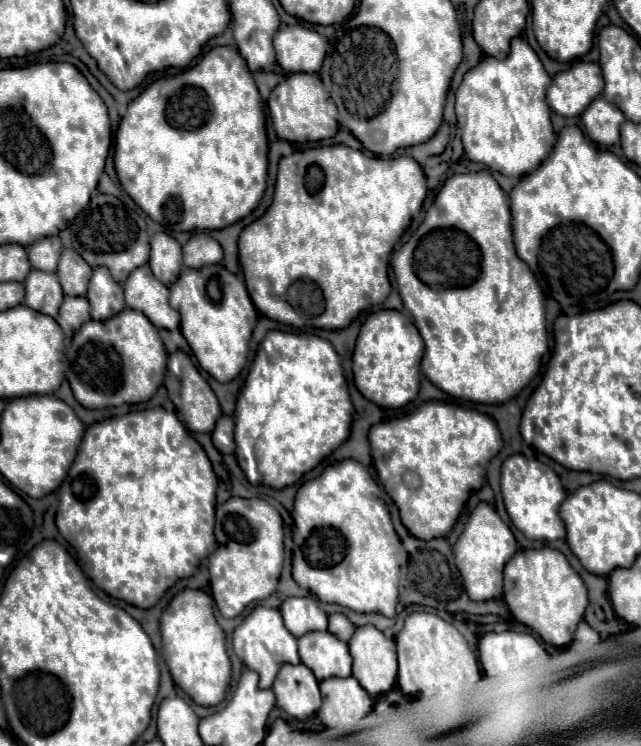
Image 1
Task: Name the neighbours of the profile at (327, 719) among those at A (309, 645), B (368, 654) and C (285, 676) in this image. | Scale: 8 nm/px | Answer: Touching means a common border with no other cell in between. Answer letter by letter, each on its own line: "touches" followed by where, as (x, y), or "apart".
A: touches (335, 676)
B: touches (361, 685)
C: touches (320, 694)

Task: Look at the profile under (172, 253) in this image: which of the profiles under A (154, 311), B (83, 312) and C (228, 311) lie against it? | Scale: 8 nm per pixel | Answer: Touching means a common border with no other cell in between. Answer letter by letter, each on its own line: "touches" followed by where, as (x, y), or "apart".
A: touches (155, 276)
B: apart
C: touches (177, 276)

